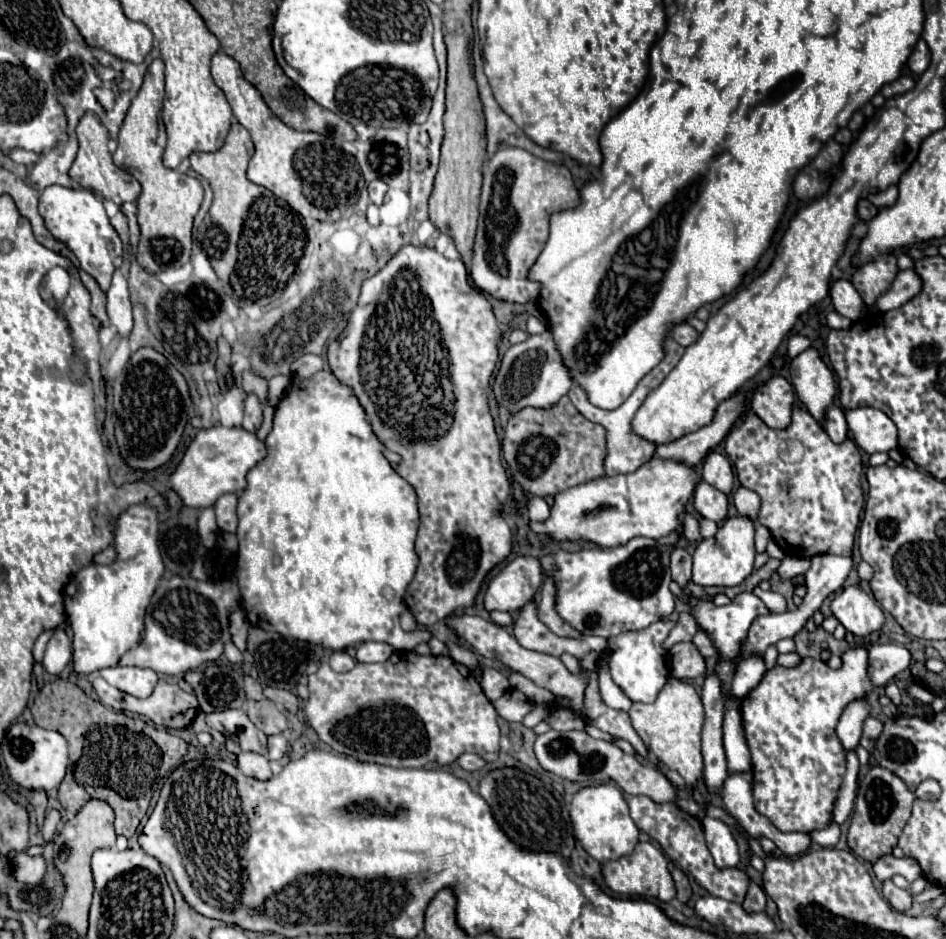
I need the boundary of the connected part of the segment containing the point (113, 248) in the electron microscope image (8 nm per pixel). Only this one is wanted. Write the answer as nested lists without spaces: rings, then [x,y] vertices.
[[[49,186],[41,192],[39,212],[45,220],[47,230],[75,252],[81,268],[87,274],[91,274],[101,286],[101,290],[105,292],[107,286],[111,284],[113,272],[123,264],[123,244],[117,230],[109,222],[103,202],[91,190]]]

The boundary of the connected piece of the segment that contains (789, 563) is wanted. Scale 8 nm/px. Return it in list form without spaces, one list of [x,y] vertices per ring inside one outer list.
[[[785,556],[781,560],[781,566],[777,568],[777,574],[783,578],[783,580],[791,580],[793,576],[799,576],[799,574],[805,574],[811,566],[811,560],[809,558],[791,558],[791,556]]]

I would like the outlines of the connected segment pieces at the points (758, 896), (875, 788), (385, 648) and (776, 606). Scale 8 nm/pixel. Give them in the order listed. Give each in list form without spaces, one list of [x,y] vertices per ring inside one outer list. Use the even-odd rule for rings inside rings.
[[[751,882],[749,892],[747,892],[747,898],[745,898],[745,902],[743,902],[743,908],[745,908],[749,914],[753,914],[753,912],[765,912],[765,902],[767,902],[765,892],[763,892],[755,882]]]
[[[873,766],[859,784],[857,800],[851,816],[851,826],[847,832],[847,846],[863,860],[875,862],[883,854],[891,854],[897,844],[905,822],[911,816],[911,804],[915,794],[907,790],[905,782],[881,766]]]
[[[363,642],[357,648],[357,660],[359,662],[385,662],[395,648],[385,642]]]
[[[753,588],[753,594],[759,596],[759,598],[761,598],[773,612],[783,612],[783,610],[787,608],[785,598],[781,598],[781,596],[775,594],[775,592],[763,592],[761,588]]]

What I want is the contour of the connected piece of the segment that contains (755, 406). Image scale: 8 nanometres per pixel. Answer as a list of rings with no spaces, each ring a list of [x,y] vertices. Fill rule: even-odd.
[[[771,376],[751,394],[751,410],[769,428],[789,426],[793,402],[795,402],[793,386],[783,376]]]

